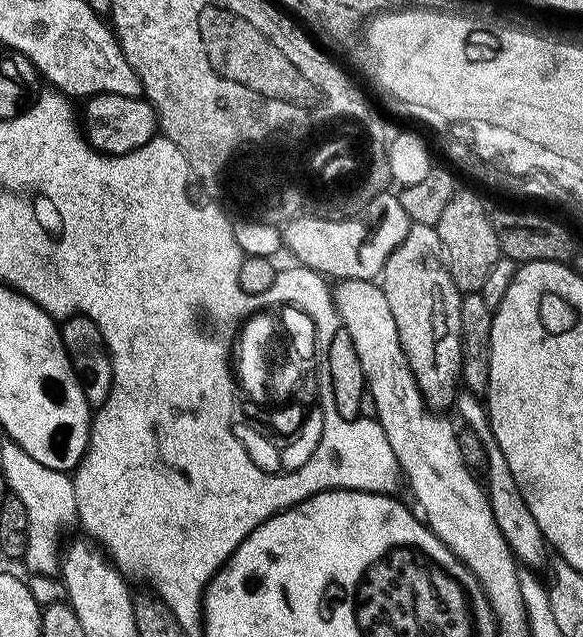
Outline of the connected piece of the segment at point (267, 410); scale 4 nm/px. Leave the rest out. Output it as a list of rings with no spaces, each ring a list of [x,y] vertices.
[[[295,377],[274,378],[268,391],[265,396],[255,396],[253,403],[238,402],[237,435],[265,471],[295,469],[303,473],[303,461],[315,457],[319,439],[323,439],[323,419],[327,419],[323,395],[313,395],[313,391],[307,391],[305,379]]]

